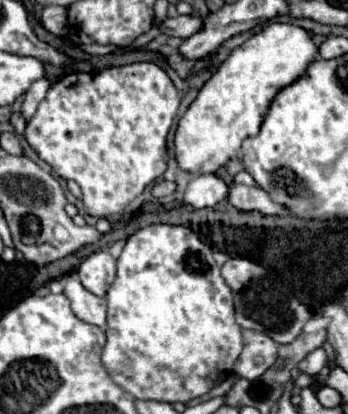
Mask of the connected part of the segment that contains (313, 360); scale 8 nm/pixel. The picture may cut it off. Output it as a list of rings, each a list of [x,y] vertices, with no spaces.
[[[317,348],[313,352],[309,352],[299,364],[297,364],[297,370],[303,372],[303,374],[309,374],[309,376],[315,376],[321,372],[321,368],[325,366],[325,350],[323,348]]]

